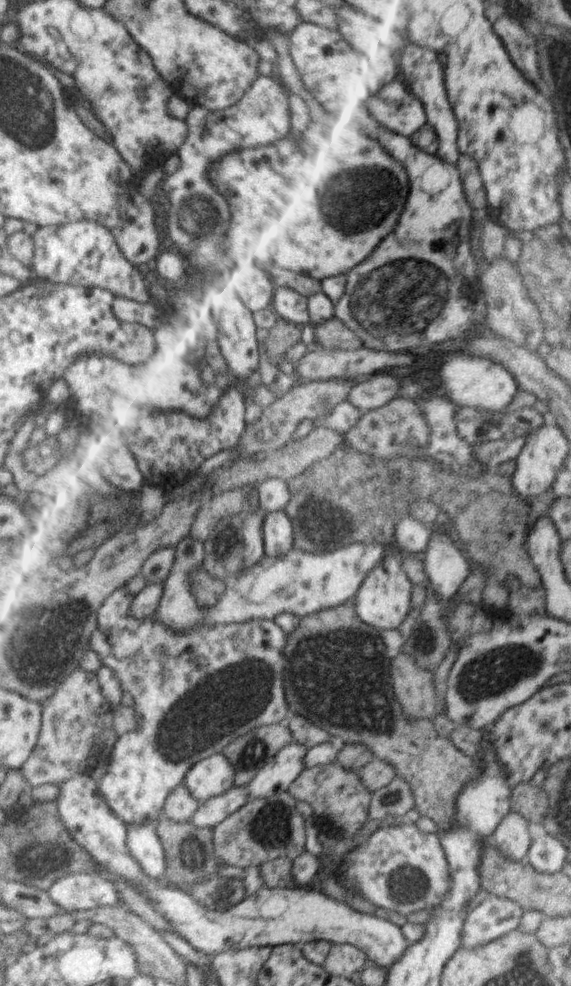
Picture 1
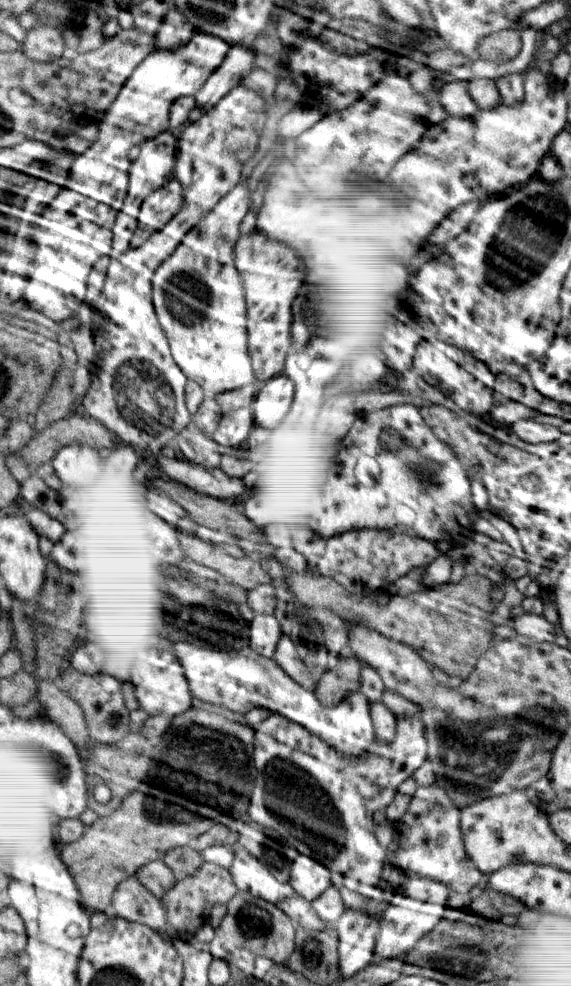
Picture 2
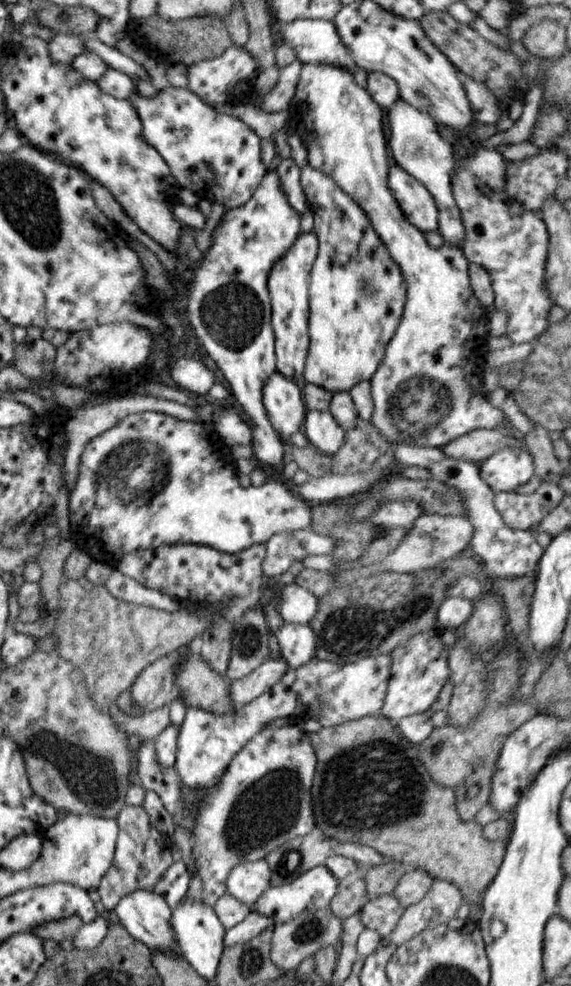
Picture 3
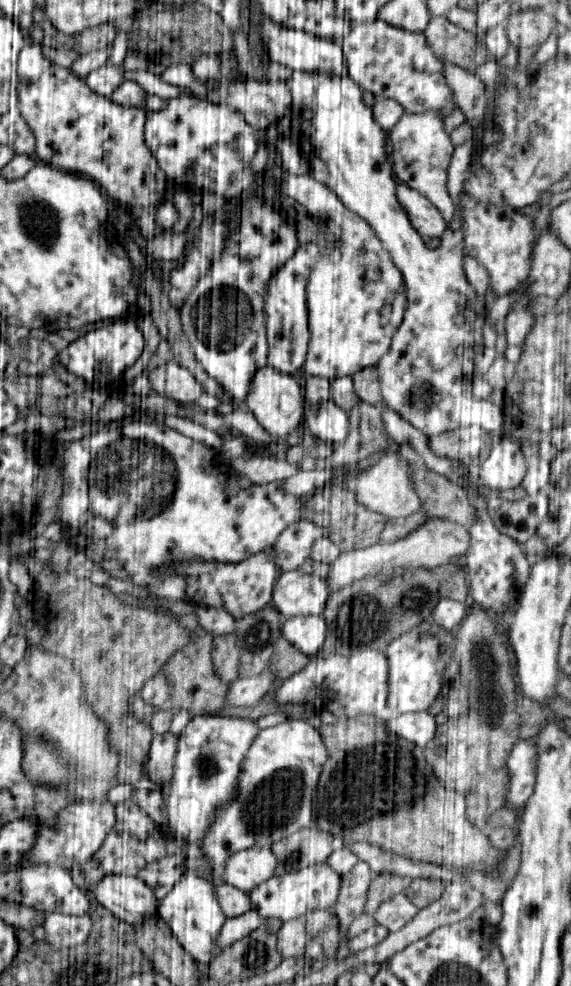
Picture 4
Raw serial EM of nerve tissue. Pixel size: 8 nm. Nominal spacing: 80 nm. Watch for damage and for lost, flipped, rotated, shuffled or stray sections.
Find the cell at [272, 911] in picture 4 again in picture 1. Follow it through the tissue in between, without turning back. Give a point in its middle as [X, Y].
[275, 778]

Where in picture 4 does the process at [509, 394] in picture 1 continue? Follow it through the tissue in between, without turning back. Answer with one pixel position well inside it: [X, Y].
[503, 468]

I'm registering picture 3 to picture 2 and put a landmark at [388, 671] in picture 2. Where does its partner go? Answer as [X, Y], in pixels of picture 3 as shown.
[167, 684]

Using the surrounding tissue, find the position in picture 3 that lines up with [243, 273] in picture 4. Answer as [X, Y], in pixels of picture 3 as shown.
[251, 271]

